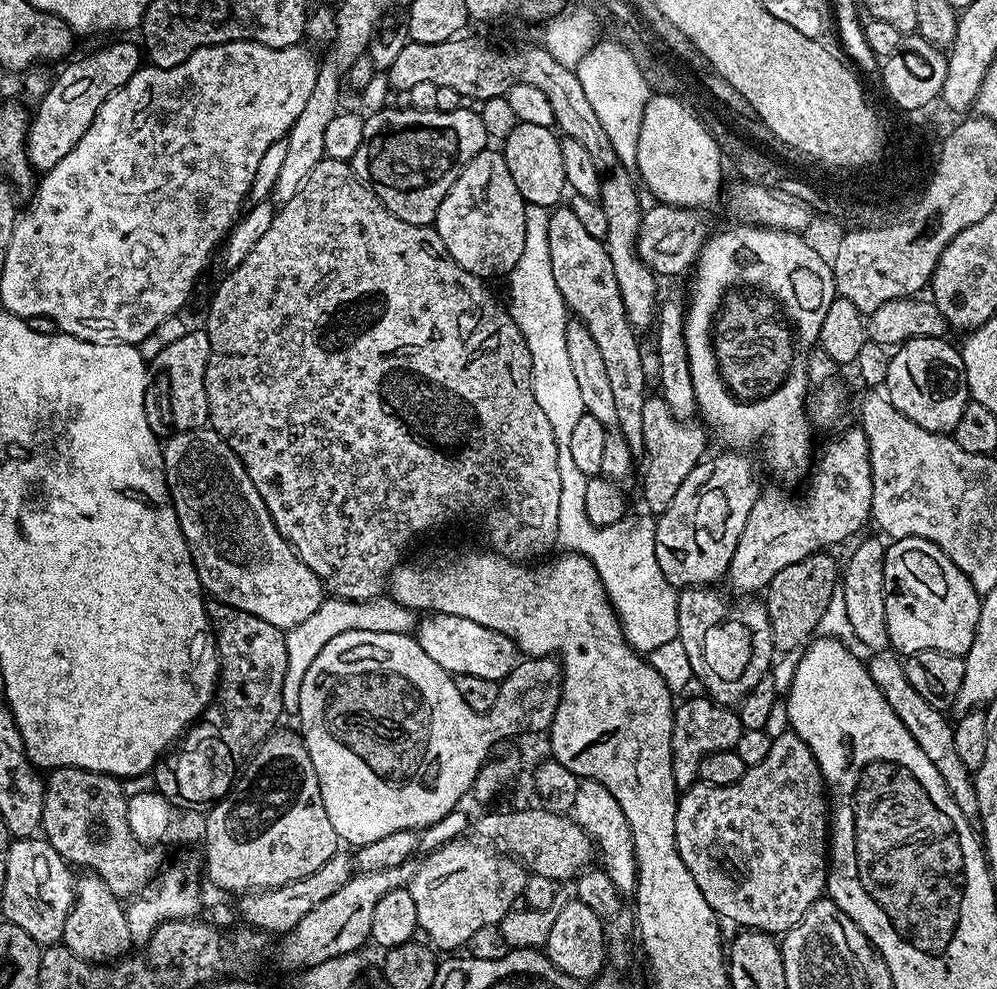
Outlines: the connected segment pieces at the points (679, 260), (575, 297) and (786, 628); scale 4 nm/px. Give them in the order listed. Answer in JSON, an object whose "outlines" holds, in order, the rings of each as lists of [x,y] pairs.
{"outlines":[[[[653,203],[653,208],[643,213],[636,239],[636,253],[640,261],[656,273],[657,277],[680,276],[695,265],[706,243],[704,220],[699,211],[675,208],[673,204]]],[[[557,206],[550,212],[550,266],[554,266],[554,282],[558,282],[558,290],[562,294],[568,311],[581,324],[590,330],[590,338],[598,346],[602,354],[602,363],[606,366],[606,375],[610,382],[610,391],[614,393],[614,414],[616,415],[615,427],[626,438],[626,442],[633,450],[640,450],[644,447],[642,438],[642,406],[650,395],[650,381],[644,372],[642,358],[644,352],[636,341],[637,329],[633,328],[628,317],[628,305],[622,302],[622,280],[618,275],[618,264],[612,261],[603,240],[594,238],[578,222],[574,210],[569,206]]],[[[821,550],[813,556],[802,558],[802,562],[788,564],[786,570],[778,570],[766,589],[766,603],[772,643],[777,649],[796,648],[809,639],[808,635],[820,624],[832,595],[837,595],[838,581],[842,572],[836,560],[827,551]]]]}

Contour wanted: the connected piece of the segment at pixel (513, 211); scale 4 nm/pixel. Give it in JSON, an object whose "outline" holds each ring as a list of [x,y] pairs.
{"outline":[[[492,151],[479,152],[458,174],[434,221],[454,262],[481,278],[503,277],[511,272],[522,255],[522,242],[526,242],[524,199],[514,186],[514,178],[510,178],[510,170],[506,170],[503,151]]]}

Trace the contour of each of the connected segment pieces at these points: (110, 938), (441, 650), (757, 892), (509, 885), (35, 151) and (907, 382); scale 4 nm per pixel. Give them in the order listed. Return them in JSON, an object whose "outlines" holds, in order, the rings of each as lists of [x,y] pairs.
{"outlines":[[[[91,874],[75,881],[72,909],[64,926],[63,945],[74,955],[93,962],[115,962],[129,951],[130,931],[127,926],[125,905],[106,884]]],[[[437,612],[425,615],[418,624],[418,639],[422,650],[426,650],[438,666],[456,676],[477,676],[499,682],[518,663],[518,649],[510,637],[454,614]]],[[[785,730],[779,737],[773,739],[770,754],[762,758],[762,762],[745,767],[744,776],[736,784],[709,784],[697,782],[691,788],[685,788],[679,793],[676,801],[676,849],[682,862],[690,870],[694,882],[698,882],[698,890],[702,890],[702,898],[706,898],[708,905],[717,917],[725,921],[733,920],[741,929],[755,930],[769,934],[785,934],[802,922],[803,916],[816,900],[825,895],[830,867],[830,800],[826,795],[824,776],[820,773],[818,762],[802,742],[802,738],[794,731]]],[[[452,840],[449,844],[434,849],[425,858],[424,865],[421,863],[417,867],[416,873],[411,878],[410,891],[414,898],[416,923],[419,931],[428,935],[427,943],[437,949],[460,948],[471,936],[478,935],[483,928],[488,928],[491,924],[492,927],[499,925],[500,919],[507,912],[513,911],[514,905],[524,895],[524,887],[529,877],[524,865],[511,855],[501,854],[499,851],[476,844],[471,844],[468,840]]],[[[128,38],[113,40],[116,40],[113,44],[73,64],[65,63],[65,68],[49,83],[48,93],[35,105],[36,112],[34,108],[28,126],[26,151],[29,165],[37,173],[43,174],[58,166],[58,162],[62,162],[62,158],[66,158],[66,154],[78,146],[82,134],[90,130],[102,102],[106,102],[109,94],[117,92],[142,67],[142,48],[139,43],[131,44]]],[[[916,336],[899,345],[891,353],[890,370],[886,370],[882,388],[888,400],[899,412],[906,414],[910,422],[918,422],[922,430],[951,434],[958,426],[958,418],[962,418],[962,410],[970,403],[966,370],[963,366],[963,358],[960,356],[960,348],[952,345],[950,339],[940,337]]]]}

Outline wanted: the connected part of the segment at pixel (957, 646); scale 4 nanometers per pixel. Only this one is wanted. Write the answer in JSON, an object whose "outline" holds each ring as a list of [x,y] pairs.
{"outline":[[[910,538],[895,540],[887,545],[884,554],[883,564],[884,583],[887,586],[885,589],[884,601],[886,602],[886,618],[887,618],[887,632],[889,645],[897,653],[902,652],[904,656],[912,655],[915,652],[921,652],[924,648],[935,648],[937,651],[946,651],[952,655],[965,655],[968,647],[971,644],[971,637],[975,635],[976,617],[980,614],[981,595],[970,582],[966,573],[958,570],[953,564],[953,560],[936,544],[930,542],[928,539]]]}

